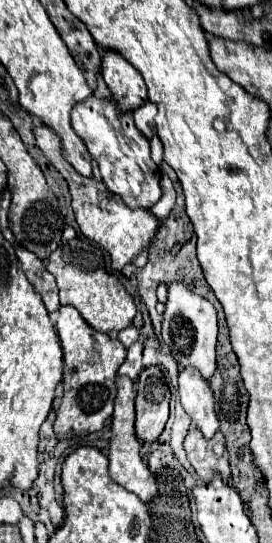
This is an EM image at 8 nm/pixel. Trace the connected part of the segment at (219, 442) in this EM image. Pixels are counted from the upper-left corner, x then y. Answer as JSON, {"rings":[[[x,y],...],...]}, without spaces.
{"rings":[[[191,429],[185,437],[185,451],[203,483],[209,483],[213,477],[221,477],[225,483],[231,481],[229,457],[225,449],[225,439],[217,433],[213,439],[205,439],[201,431]]]}

